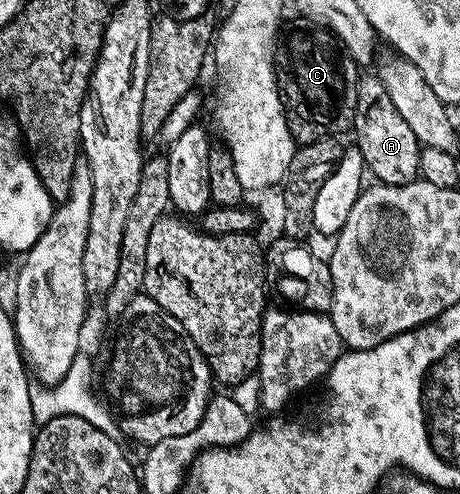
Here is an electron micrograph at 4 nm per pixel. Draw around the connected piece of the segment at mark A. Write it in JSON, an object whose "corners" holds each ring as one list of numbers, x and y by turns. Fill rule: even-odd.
{"corners":[[363,74,358,80,358,110,354,113,353,134,358,134,357,151,362,154,365,170,375,175,379,184,395,187,413,183,420,175,422,152,416,133,408,129,404,117,396,113,388,89,378,80,377,74]]}

